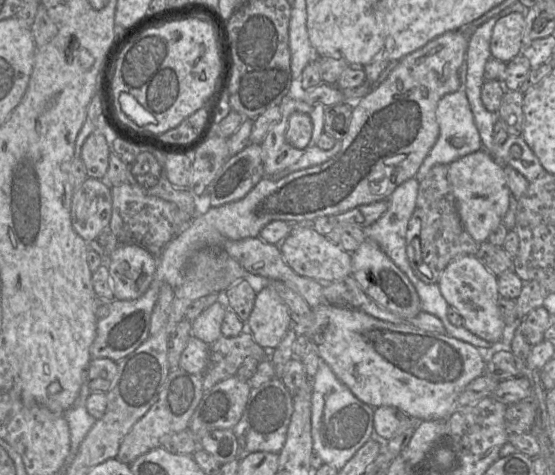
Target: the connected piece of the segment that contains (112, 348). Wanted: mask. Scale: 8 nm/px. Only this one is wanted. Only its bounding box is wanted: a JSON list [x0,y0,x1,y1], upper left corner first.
[89,30,469,362]

